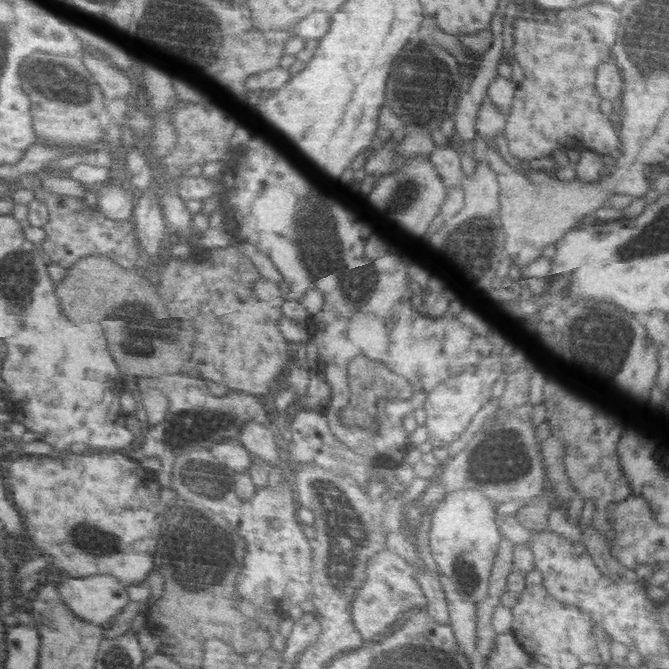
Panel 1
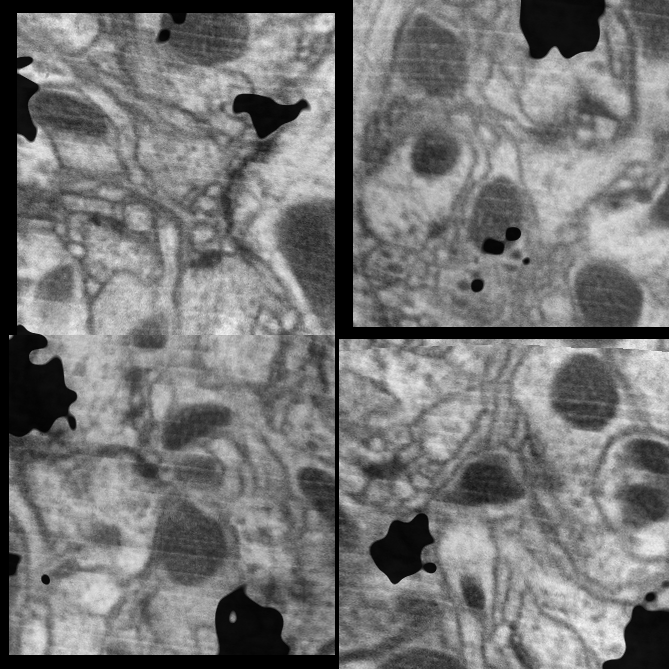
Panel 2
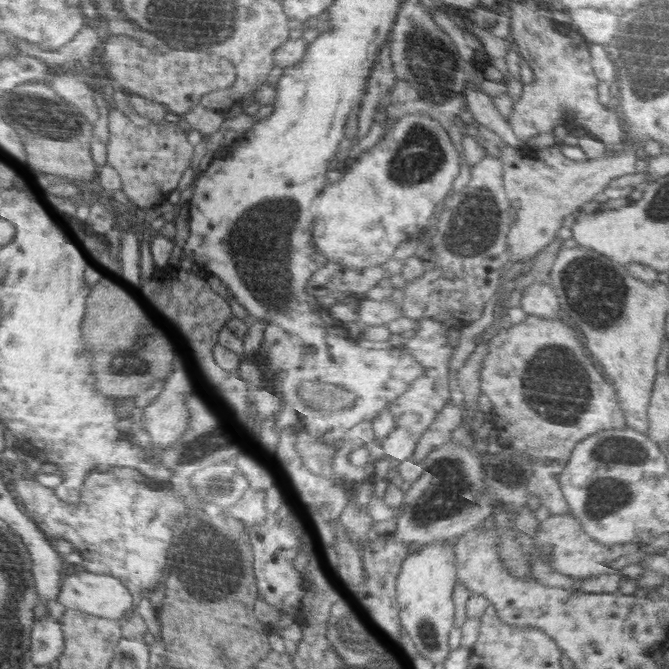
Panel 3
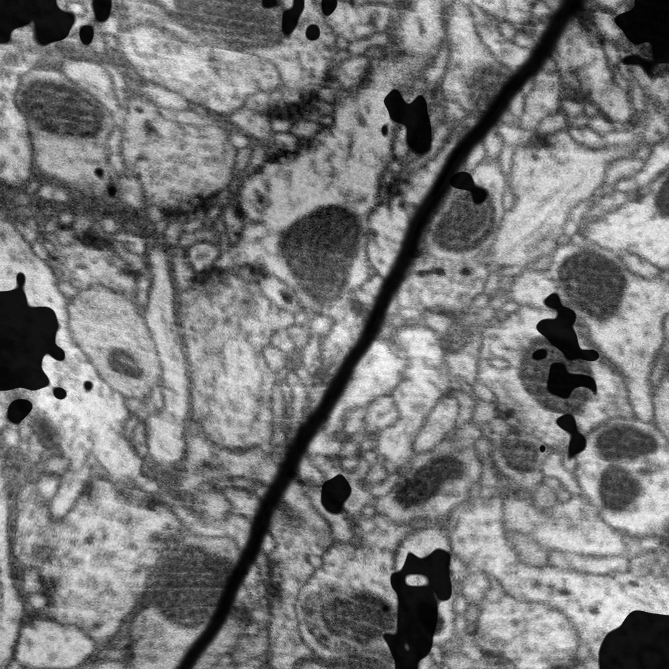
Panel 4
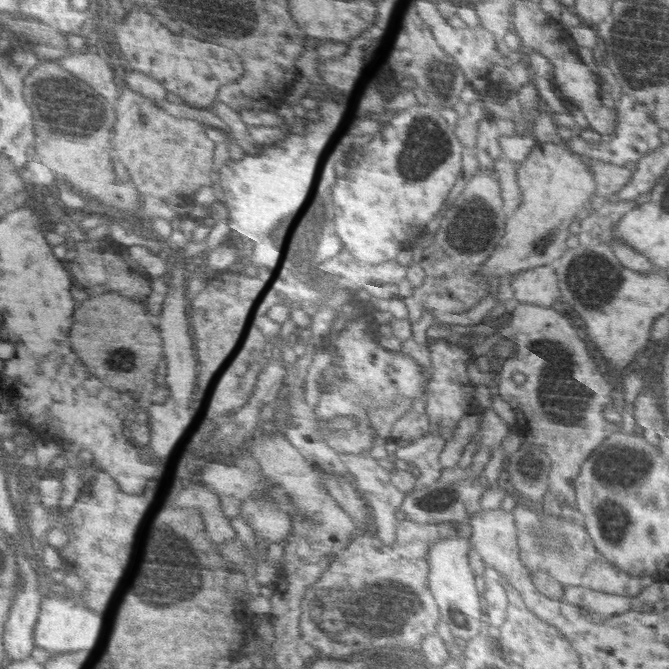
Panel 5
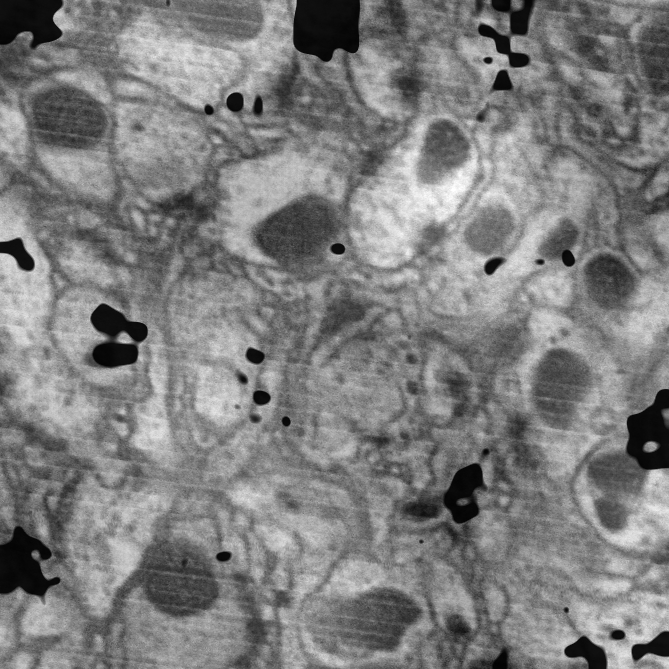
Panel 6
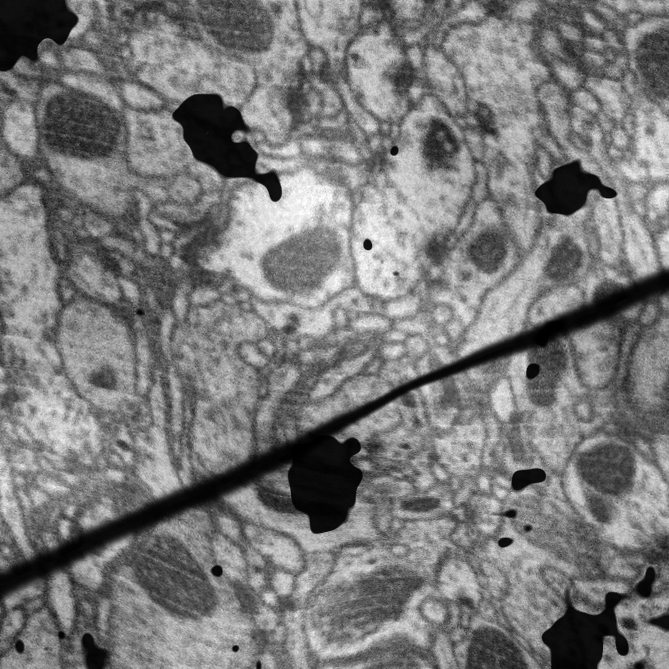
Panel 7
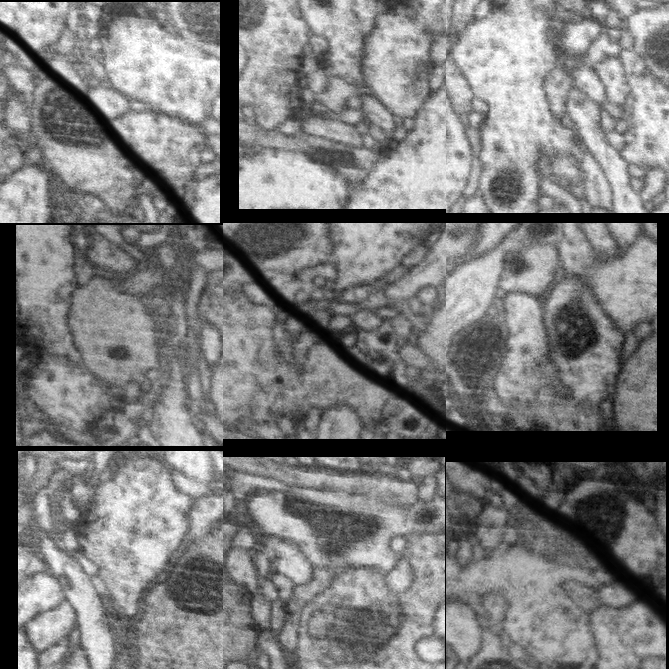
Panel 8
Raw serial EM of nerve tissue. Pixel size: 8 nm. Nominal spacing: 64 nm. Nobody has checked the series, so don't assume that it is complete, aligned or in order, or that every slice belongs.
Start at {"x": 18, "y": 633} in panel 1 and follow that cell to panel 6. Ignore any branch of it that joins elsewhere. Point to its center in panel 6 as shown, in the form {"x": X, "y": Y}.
{"x": 21, "y": 664}

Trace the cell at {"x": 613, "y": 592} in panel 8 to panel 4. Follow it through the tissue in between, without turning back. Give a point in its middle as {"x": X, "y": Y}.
{"x": 604, "y": 566}

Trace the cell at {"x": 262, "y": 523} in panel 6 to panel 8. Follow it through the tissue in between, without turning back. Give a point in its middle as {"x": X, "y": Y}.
{"x": 286, "y": 558}

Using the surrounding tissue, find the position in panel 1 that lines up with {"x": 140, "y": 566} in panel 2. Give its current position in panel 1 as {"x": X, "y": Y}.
{"x": 140, "y": 576}

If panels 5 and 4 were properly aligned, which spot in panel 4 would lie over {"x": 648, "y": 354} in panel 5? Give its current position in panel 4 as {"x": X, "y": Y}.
{"x": 662, "y": 356}

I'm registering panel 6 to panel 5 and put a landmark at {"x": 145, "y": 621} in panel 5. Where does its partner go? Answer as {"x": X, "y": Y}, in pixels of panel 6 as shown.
{"x": 164, "y": 627}

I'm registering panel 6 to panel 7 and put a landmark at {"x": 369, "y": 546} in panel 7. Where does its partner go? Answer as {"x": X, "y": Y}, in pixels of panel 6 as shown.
{"x": 366, "y": 561}

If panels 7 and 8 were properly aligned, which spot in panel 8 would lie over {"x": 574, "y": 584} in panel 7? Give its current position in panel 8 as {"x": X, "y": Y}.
{"x": 591, "y": 584}

